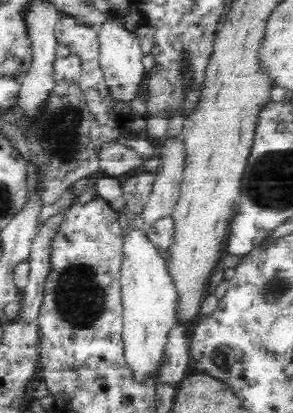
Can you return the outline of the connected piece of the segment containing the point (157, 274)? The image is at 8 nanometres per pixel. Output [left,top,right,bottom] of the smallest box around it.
[119,214,177,382]

